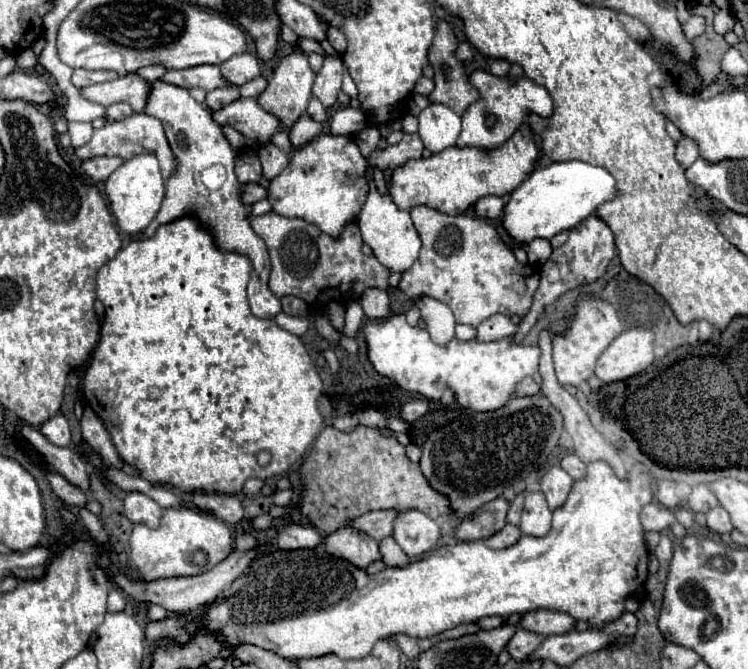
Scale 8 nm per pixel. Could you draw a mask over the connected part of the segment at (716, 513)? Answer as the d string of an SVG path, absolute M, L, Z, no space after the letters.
M716 506L712 510L706 512L706 520L708 520L708 528L712 532L718 532L718 534L728 534L732 530L732 524L730 524L730 516L724 514L724 508L722 506Z

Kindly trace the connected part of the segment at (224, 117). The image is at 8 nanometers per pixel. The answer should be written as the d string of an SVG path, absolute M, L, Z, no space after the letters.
M254 98L234 100L220 110L210 110L210 114L218 126L232 126L240 134L262 146L270 142L270 136L274 132L282 130L280 122L272 114L264 112Z

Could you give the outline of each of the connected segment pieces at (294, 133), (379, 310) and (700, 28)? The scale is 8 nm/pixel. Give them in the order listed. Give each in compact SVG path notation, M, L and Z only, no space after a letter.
M308 114L300 116L300 120L288 130L288 138L292 142L292 148L300 148L304 144L308 144L310 140L314 140L318 134L322 132L322 124L314 122Z
M378 288L366 290L366 294L360 298L360 304L368 320L380 320L380 316L388 316L388 312L392 312L388 294Z
M692 16L686 24L682 24L682 28L684 28L684 36L688 40L694 40L704 32L704 18L702 16Z

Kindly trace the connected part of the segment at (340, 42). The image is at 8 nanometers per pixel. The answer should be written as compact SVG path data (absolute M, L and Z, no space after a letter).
M328 28L328 40L330 40L330 44L334 46L334 50L336 52L340 52L340 54L344 54L346 52L346 46L348 46L348 42L346 42L346 36L338 30L338 28Z

